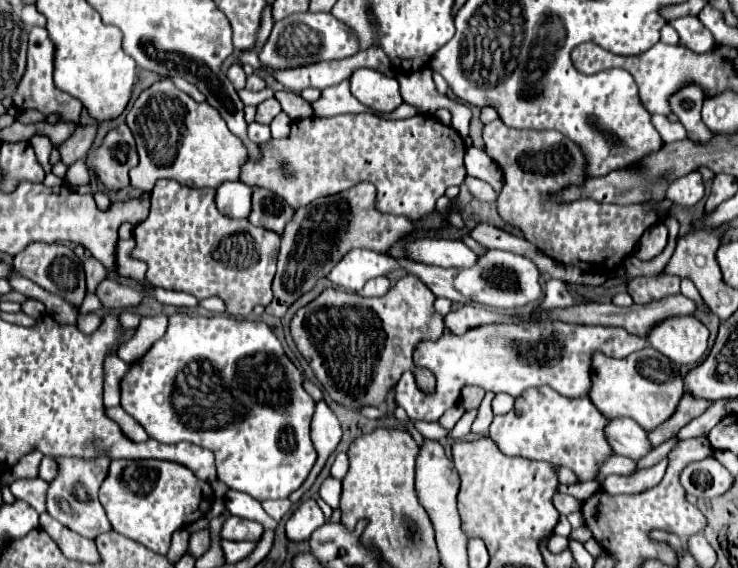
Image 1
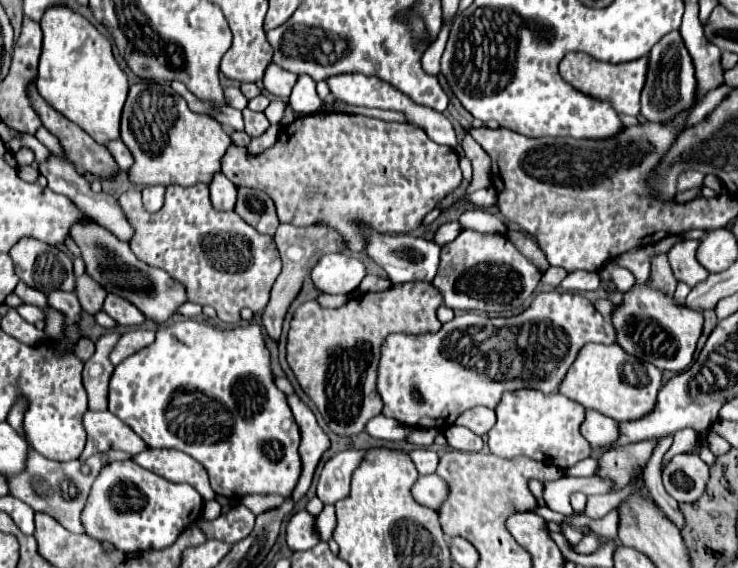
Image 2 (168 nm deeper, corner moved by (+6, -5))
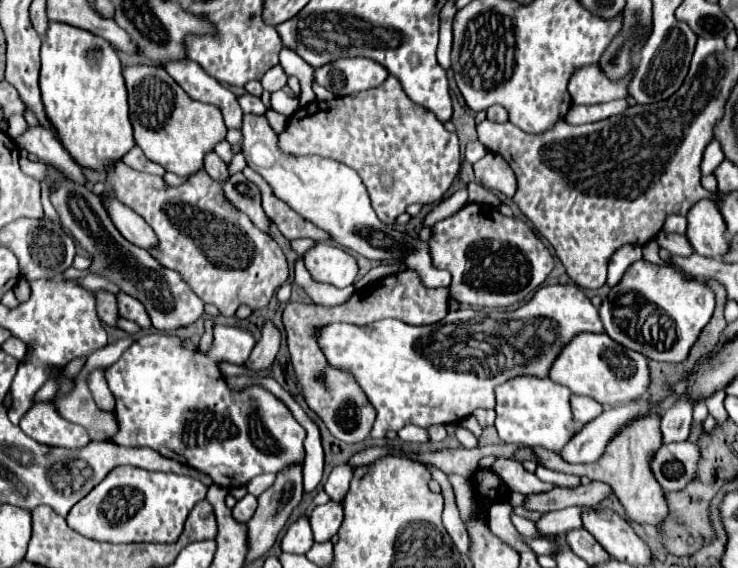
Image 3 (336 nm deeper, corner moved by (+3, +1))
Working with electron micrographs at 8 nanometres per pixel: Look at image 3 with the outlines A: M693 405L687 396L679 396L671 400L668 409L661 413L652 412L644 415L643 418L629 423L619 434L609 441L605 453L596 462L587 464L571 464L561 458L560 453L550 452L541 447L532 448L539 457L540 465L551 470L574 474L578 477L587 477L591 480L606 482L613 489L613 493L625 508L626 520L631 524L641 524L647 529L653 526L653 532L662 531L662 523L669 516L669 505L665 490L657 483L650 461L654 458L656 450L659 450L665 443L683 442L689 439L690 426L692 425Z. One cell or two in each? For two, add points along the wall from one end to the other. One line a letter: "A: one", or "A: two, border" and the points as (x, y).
A: two, border (661, 413), (658, 427), (662, 444)

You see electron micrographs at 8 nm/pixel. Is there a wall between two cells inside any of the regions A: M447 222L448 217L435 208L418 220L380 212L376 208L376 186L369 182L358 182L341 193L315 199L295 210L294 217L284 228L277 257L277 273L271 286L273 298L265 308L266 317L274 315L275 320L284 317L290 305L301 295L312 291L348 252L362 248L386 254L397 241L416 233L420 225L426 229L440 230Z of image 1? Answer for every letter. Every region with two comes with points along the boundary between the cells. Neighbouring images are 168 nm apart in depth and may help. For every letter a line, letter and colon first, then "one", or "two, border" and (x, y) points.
A: one

